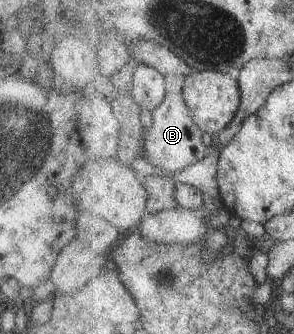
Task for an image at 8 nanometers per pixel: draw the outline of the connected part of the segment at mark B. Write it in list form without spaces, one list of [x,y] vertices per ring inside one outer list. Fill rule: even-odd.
[[[167,94],[165,100],[152,112],[153,123],[152,126],[144,133],[144,158],[156,166],[157,173],[176,174],[176,172],[182,172],[186,168],[196,164],[206,156],[209,140],[205,137],[205,134],[196,126],[194,116],[192,116],[192,110],[187,104],[187,100],[184,100],[182,94]]]

